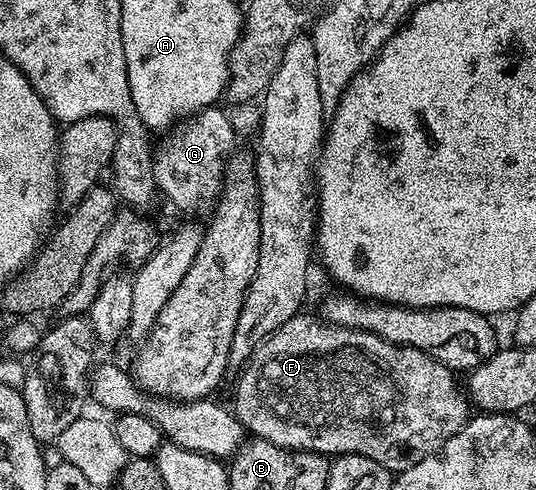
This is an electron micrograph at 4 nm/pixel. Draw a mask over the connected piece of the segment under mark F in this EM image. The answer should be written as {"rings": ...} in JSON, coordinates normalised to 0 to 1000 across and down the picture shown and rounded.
{"rings":[[[563,637],[552,649],[535,653],[535,661],[528,661],[504,690],[494,692],[483,729],[466,731],[448,763],[450,773],[444,776],[442,790],[435,796],[431,835],[442,847],[451,871],[470,892],[489,894],[506,906],[526,910],[532,918],[576,918],[582,927],[604,927],[608,931],[632,927],[685,931],[692,939],[715,947],[729,963],[746,963],[767,955],[800,927],[815,924],[823,908],[841,890],[849,890],[849,882],[856,882],[856,873],[864,873],[879,851],[879,822],[869,798],[862,790],[860,796],[853,790],[853,780],[845,773],[851,771],[847,757],[838,755],[802,722],[791,722],[782,718],[778,710],[765,706],[739,706],[707,686],[700,686],[690,673],[649,673],[638,665],[618,665],[597,647],[586,645],[582,649],[575,637]]]}

